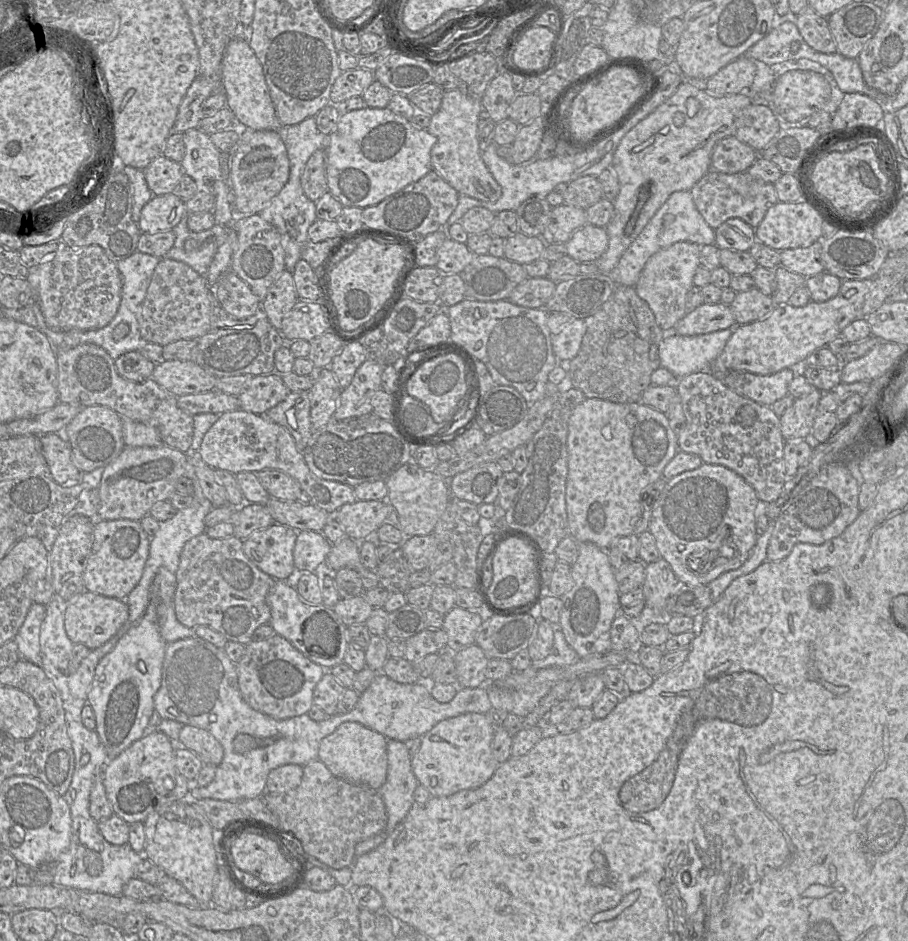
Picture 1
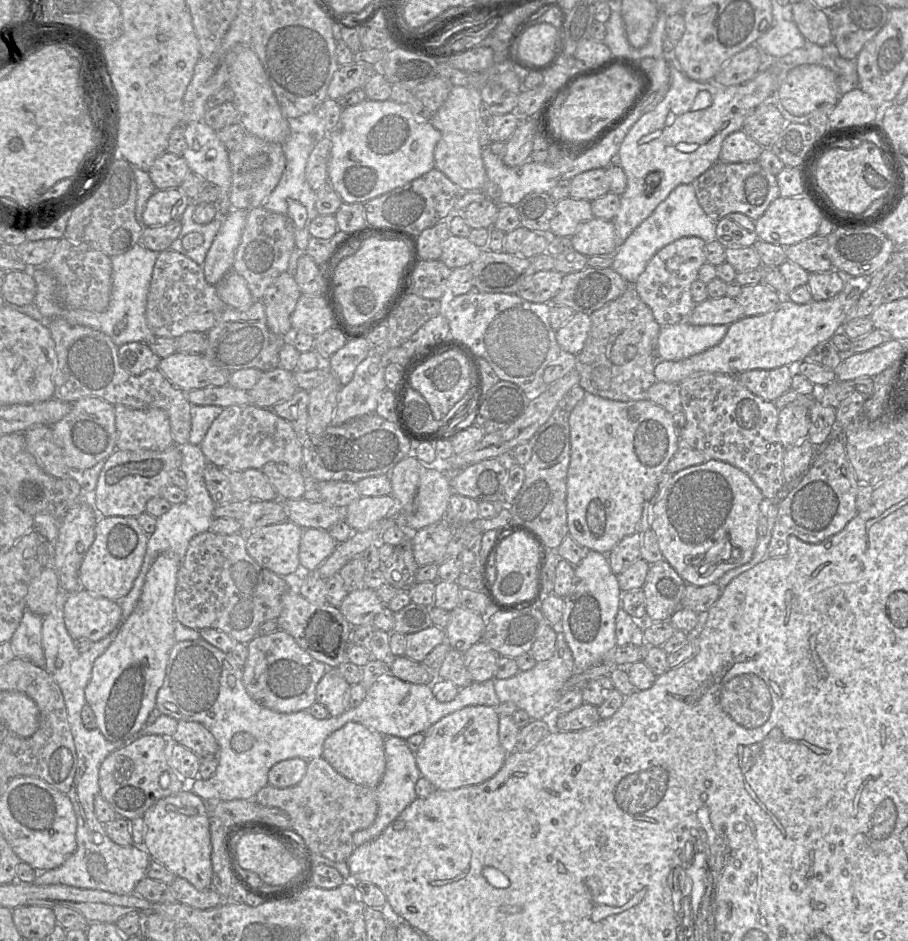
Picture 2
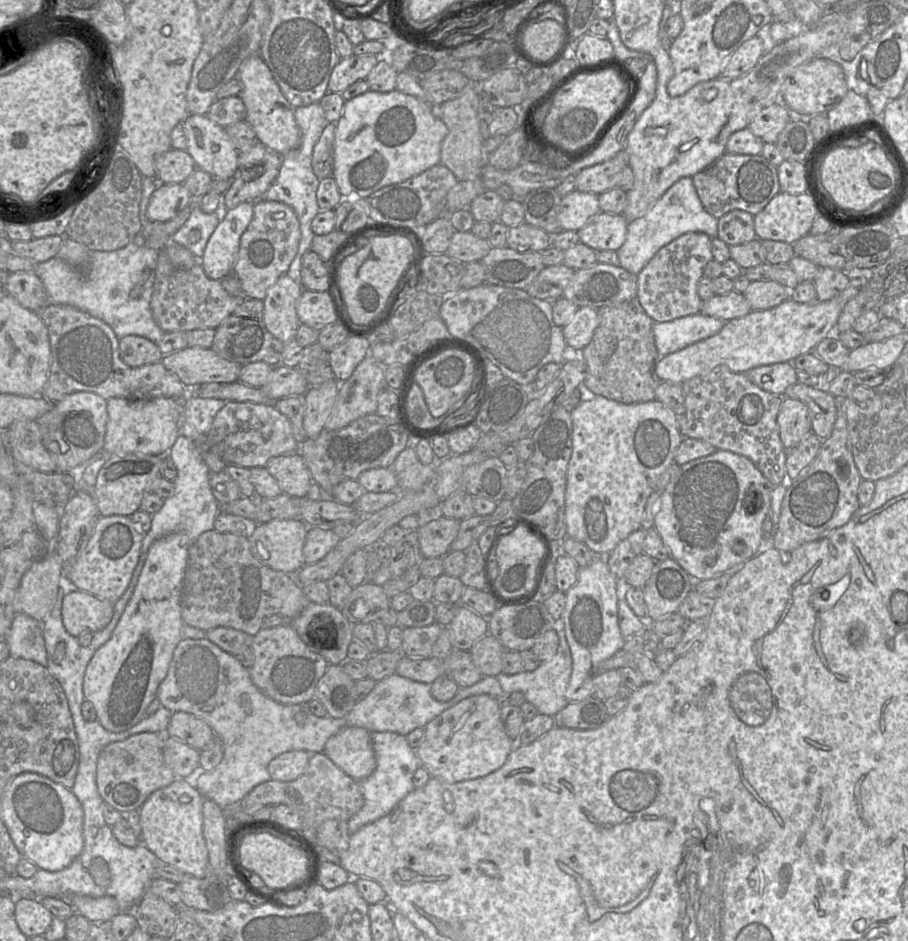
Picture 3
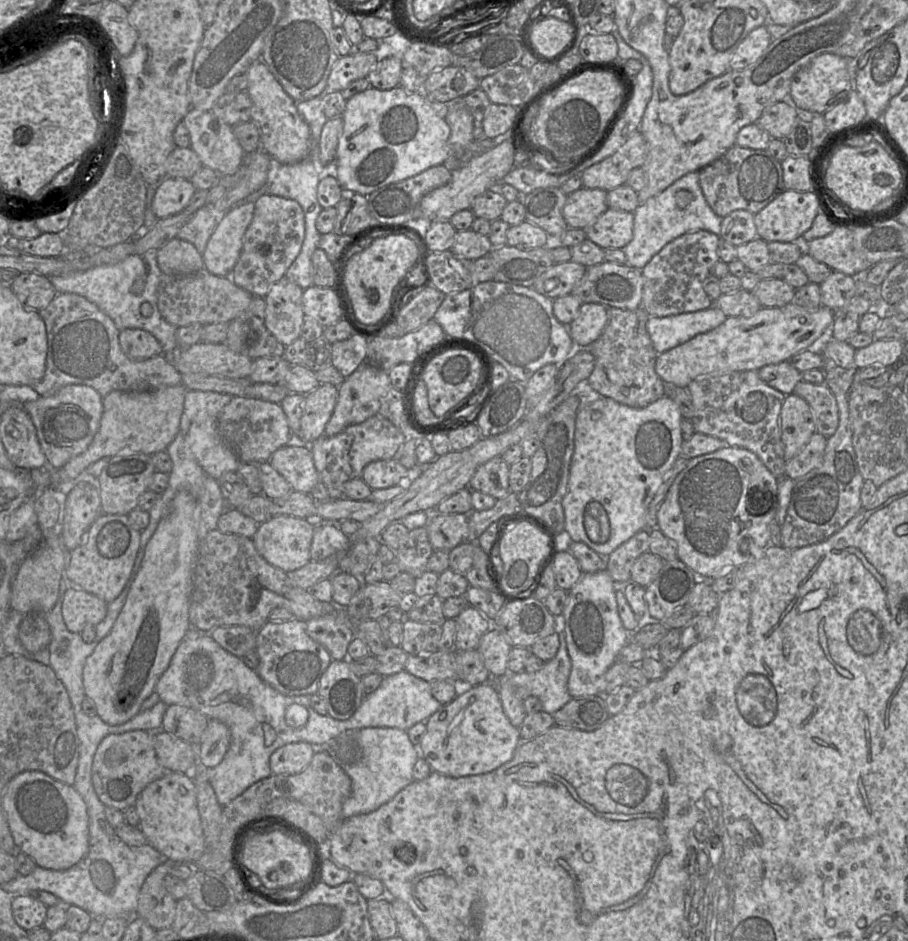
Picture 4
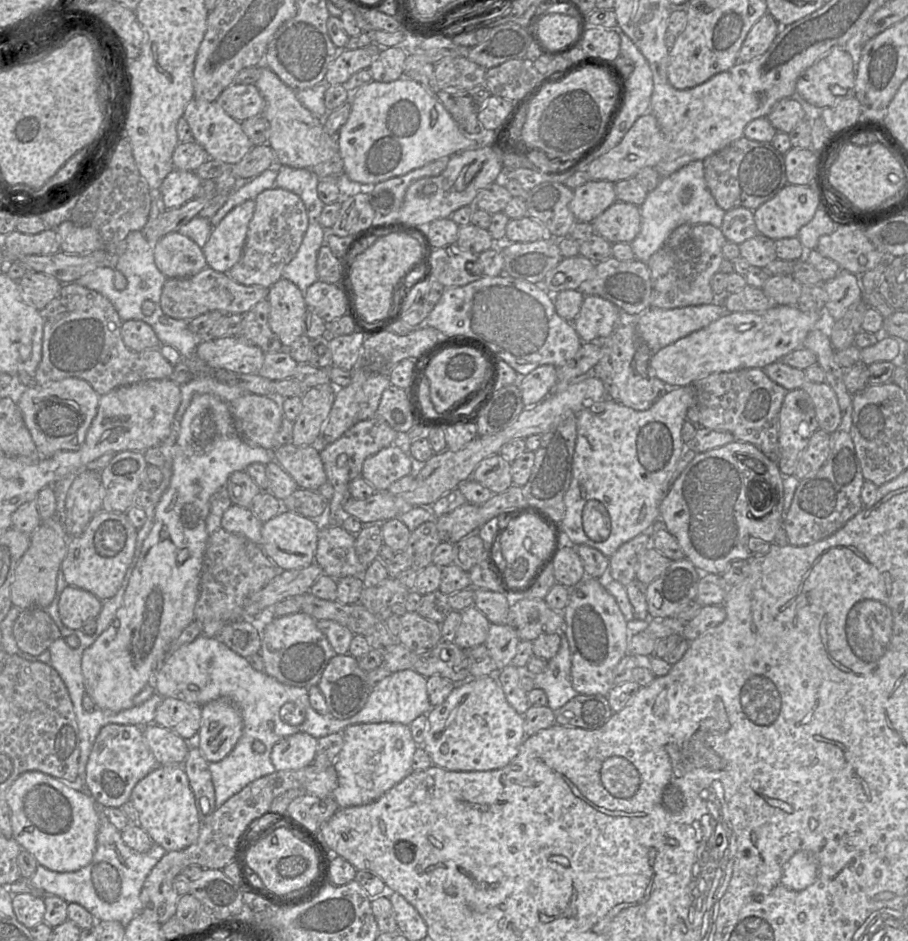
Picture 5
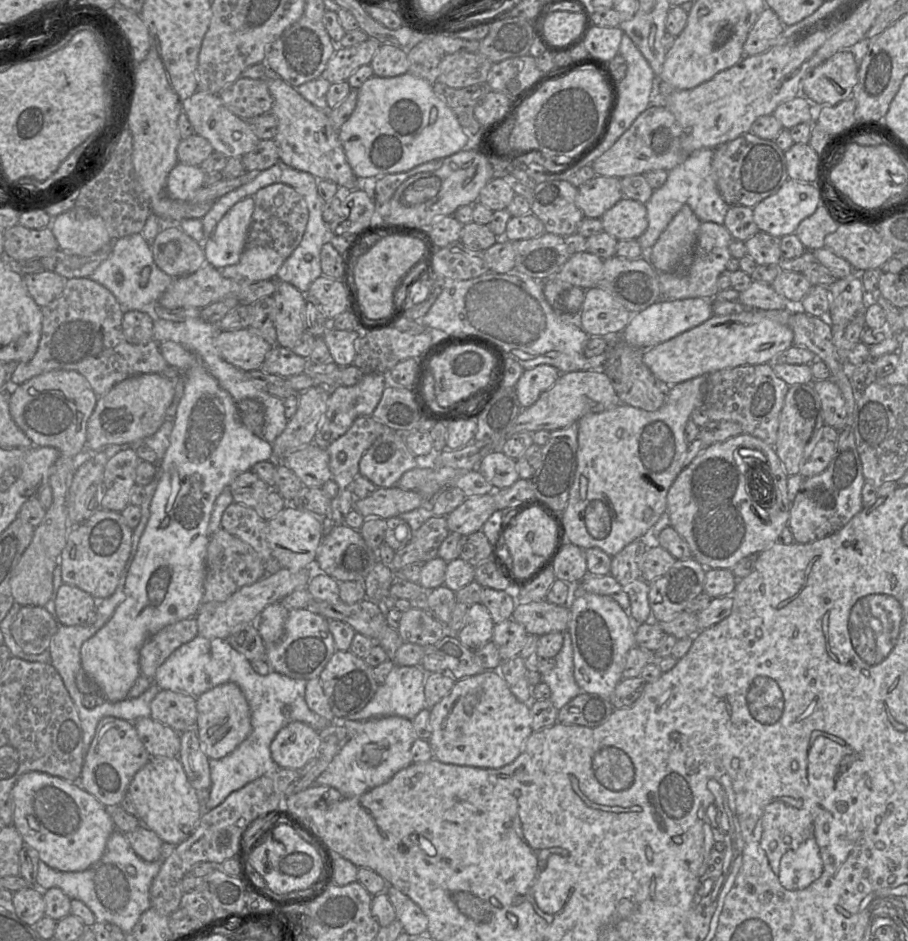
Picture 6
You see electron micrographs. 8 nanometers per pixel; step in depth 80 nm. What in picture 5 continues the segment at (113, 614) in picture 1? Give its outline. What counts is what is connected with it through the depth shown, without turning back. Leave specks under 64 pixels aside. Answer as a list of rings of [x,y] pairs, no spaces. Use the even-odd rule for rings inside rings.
[[[68,585],[60,594],[58,605],[63,624],[70,629],[77,630],[82,629],[90,619],[97,618],[103,601],[87,590]]]

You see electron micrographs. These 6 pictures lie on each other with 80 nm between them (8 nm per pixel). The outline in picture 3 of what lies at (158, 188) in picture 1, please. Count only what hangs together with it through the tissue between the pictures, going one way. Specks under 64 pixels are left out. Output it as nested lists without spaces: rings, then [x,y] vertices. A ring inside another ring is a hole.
[[[169,149],[155,161],[156,179],[159,184],[183,184],[197,168],[186,150]]]

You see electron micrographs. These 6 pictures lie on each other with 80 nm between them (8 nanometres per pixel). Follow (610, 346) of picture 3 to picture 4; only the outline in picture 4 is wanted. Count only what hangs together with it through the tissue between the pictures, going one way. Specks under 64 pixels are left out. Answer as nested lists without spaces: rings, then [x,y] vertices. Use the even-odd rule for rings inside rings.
[[[607,307],[607,314],[608,321],[602,334],[587,348],[595,358],[588,383],[601,396],[633,408],[644,408],[666,392],[666,384],[655,370],[658,353],[646,327],[650,316],[642,307],[635,310]]]

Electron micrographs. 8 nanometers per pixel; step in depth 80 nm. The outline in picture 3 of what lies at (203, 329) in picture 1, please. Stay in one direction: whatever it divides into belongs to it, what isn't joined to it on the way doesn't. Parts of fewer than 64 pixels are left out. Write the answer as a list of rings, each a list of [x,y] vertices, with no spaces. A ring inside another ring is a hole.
[[[164,249],[159,251],[150,307],[155,322],[164,332],[186,332],[205,328],[216,329],[245,298],[244,296],[233,296],[228,293],[224,289],[221,280],[211,279],[205,274],[200,263],[196,263],[189,269],[176,268],[170,262]]]

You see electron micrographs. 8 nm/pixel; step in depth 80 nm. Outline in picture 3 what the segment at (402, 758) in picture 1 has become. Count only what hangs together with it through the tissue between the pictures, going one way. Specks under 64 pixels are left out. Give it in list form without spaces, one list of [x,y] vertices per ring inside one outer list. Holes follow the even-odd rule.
[[[389,731],[371,732],[376,768],[360,783],[364,804],[362,808],[348,822],[349,837],[366,824],[372,823],[388,813],[412,790],[414,790],[413,776],[421,765],[420,760],[406,738],[406,736]]]

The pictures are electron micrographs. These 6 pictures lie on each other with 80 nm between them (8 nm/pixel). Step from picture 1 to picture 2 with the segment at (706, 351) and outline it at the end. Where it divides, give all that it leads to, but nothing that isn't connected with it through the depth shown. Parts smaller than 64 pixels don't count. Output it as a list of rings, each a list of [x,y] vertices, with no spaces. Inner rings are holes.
[[[687,321],[662,326],[658,351],[663,360],[678,361],[704,352],[721,342],[729,325],[695,326]]]

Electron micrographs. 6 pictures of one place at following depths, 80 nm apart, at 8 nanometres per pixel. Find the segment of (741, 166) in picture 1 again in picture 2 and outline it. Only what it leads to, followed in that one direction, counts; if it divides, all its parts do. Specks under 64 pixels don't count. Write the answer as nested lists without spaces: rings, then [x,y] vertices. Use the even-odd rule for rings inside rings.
[[[743,130],[733,132],[722,143],[718,162],[741,163],[757,161],[763,147]]]

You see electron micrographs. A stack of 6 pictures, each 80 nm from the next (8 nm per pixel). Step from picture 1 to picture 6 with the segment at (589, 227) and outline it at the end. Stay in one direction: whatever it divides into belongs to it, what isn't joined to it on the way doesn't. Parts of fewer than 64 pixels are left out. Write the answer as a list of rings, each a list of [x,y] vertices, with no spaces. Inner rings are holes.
[[[622,198],[600,218],[603,231],[621,240],[637,240],[648,227],[645,204]]]

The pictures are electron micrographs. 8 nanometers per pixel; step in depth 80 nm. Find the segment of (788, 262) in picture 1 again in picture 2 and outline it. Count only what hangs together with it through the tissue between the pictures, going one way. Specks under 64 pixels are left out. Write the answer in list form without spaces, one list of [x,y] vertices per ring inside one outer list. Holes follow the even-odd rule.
[[[814,235],[797,244],[786,247],[788,261],[800,265],[809,273],[834,270],[828,257],[828,238]]]

